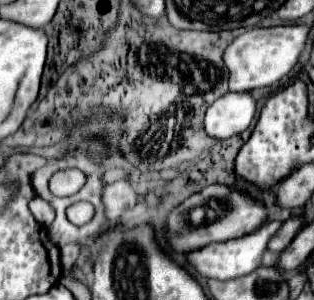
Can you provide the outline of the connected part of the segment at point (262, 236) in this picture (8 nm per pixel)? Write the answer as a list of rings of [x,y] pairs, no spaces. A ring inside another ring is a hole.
[[[272,221],[269,224],[263,224],[259,230],[251,232],[249,236],[241,236],[241,238],[233,238],[233,240],[227,240],[227,242],[215,242],[215,244],[209,244],[201,250],[195,250],[187,256],[187,262],[205,278],[215,278],[215,280],[231,280],[231,278],[239,278],[239,276],[245,276],[253,270],[259,268],[261,264],[261,254],[265,252],[267,248],[267,242],[269,238],[273,236],[273,232],[277,232],[281,227],[282,222]]]

